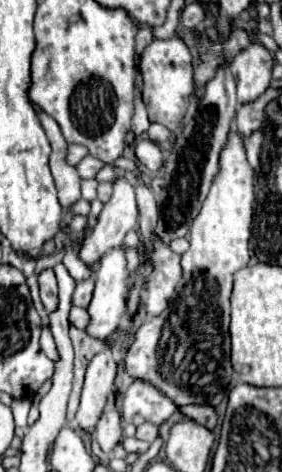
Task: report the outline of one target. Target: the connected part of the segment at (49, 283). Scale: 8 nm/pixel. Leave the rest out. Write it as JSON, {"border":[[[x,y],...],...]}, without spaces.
{"border":[[[47,268],[39,276],[39,290],[41,290],[41,302],[47,312],[53,312],[57,308],[57,278],[53,276],[53,270]]]}

